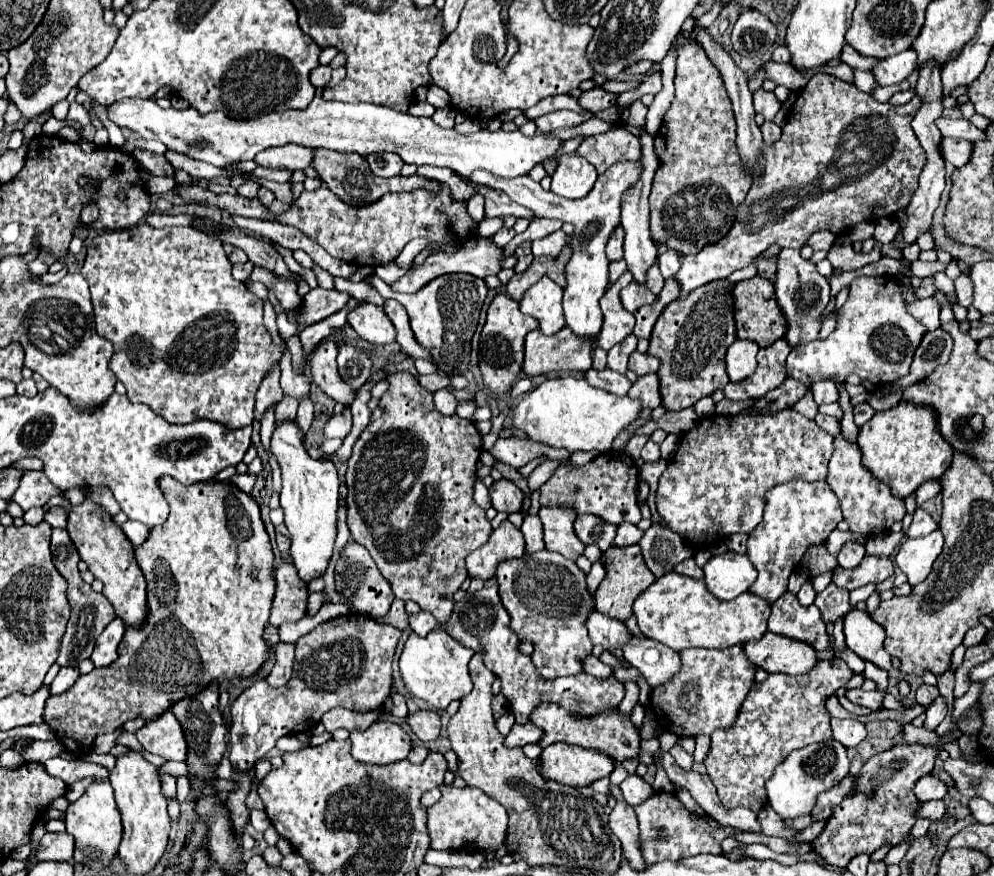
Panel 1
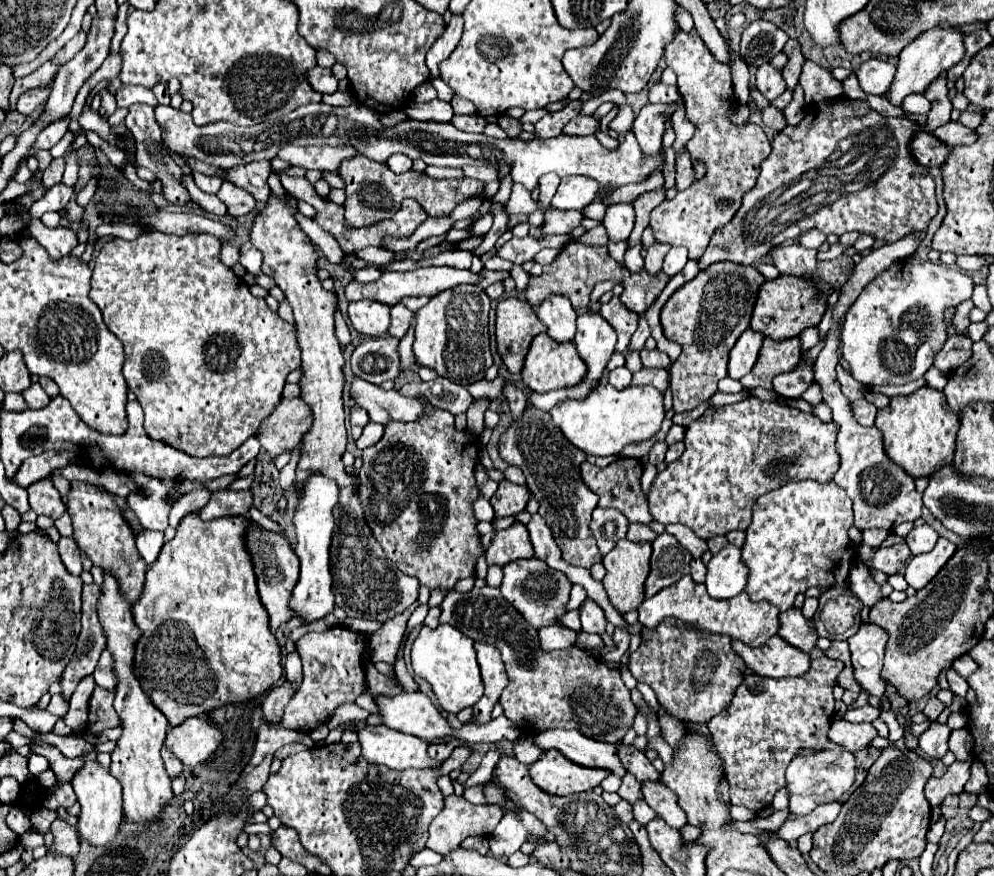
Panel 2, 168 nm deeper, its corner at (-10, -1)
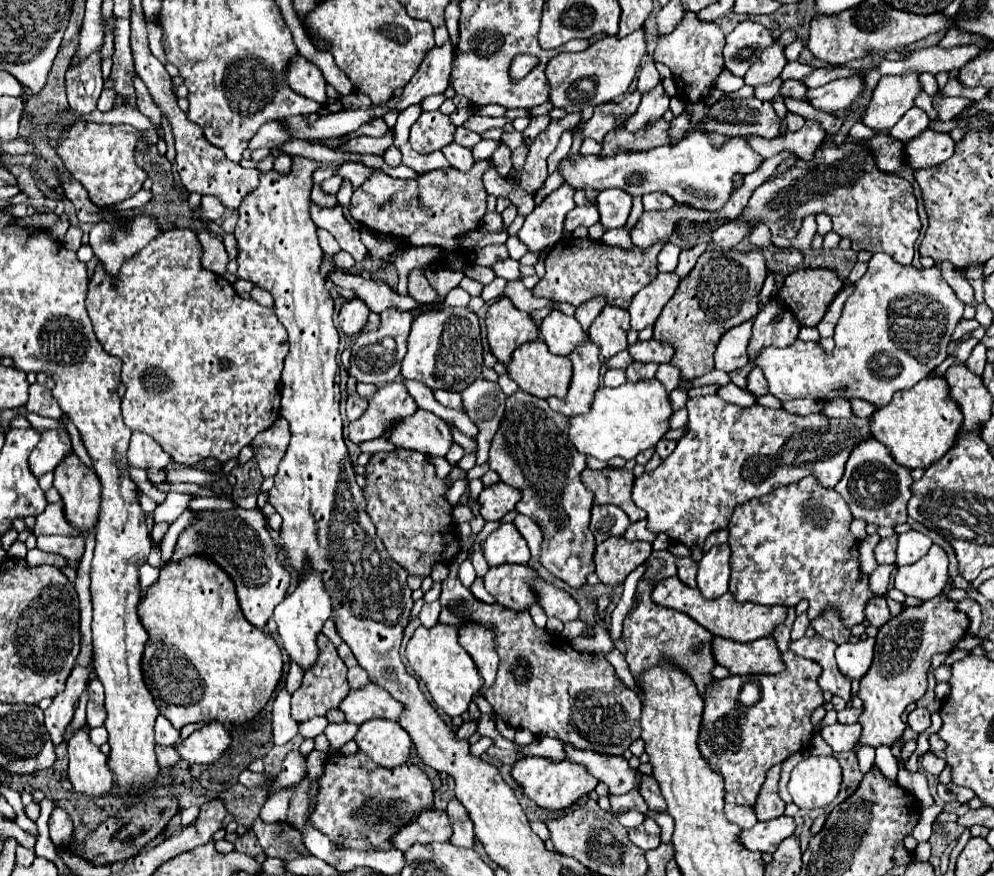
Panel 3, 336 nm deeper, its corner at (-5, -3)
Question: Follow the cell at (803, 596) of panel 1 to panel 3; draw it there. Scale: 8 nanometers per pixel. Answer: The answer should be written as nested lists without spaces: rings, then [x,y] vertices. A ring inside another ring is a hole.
[[[802,613],[802,615],[798,615],[796,617],[796,621],[794,621],[794,625],[792,625],[792,633],[790,633],[790,637],[792,637],[792,641],[796,641],[796,639],[800,639],[804,633],[806,633],[806,629],[808,629],[808,625],[810,625],[810,621],[808,621],[808,615],[806,613]]]

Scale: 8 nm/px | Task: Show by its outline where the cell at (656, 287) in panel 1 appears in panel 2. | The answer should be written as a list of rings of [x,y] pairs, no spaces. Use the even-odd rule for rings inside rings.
[[[655,243],[653,247],[647,249],[647,255],[645,255],[645,271],[649,275],[655,275],[663,269],[663,259],[667,255],[671,247],[669,245],[661,245],[661,243]]]

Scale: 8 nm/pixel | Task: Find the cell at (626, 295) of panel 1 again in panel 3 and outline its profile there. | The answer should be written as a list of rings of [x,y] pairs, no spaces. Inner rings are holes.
[[[564,237],[562,241],[558,241],[558,245],[550,249],[550,255],[544,261],[546,275],[544,279],[540,279],[532,293],[550,301],[570,303],[574,307],[580,307],[582,303],[602,295],[606,297],[608,305],[628,309],[632,297],[658,275],[656,255],[664,245],[666,241],[660,241],[650,249],[638,249],[636,245],[632,249],[622,249],[606,245],[602,241]]]

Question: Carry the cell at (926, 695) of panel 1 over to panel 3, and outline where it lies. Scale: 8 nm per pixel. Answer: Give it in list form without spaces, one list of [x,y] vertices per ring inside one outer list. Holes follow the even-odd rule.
[[[914,709],[912,713],[908,713],[908,727],[914,729],[916,733],[922,733],[930,727],[930,713],[928,709]]]

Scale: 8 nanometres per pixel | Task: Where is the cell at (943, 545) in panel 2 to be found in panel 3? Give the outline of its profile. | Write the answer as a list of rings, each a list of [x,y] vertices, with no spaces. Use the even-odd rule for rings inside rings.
[[[932,545],[930,551],[920,561],[896,569],[894,587],[908,597],[928,601],[942,593],[946,581],[948,581],[948,557],[938,545]]]

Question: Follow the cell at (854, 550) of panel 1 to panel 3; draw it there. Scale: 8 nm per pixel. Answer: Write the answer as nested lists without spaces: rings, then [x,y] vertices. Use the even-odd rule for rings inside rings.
[[[874,597],[874,599],[868,601],[868,605],[866,605],[866,619],[876,629],[880,629],[890,619],[890,611],[886,607],[886,599],[884,597]]]

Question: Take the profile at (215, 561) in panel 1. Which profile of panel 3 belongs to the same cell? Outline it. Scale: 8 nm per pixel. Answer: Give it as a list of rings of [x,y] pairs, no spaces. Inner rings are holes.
[[[192,555],[160,569],[158,583],[138,607],[150,635],[142,669],[158,711],[176,727],[188,723],[232,723],[254,719],[282,677],[278,643],[250,625],[236,599],[234,583],[212,561]]]

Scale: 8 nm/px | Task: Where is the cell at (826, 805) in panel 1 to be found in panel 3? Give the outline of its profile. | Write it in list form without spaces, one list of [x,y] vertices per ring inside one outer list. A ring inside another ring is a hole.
[[[776,817],[772,821],[756,823],[750,829],[742,829],[742,845],[750,851],[760,851],[760,853],[774,853],[774,849],[790,835],[794,835],[794,819],[792,817]]]

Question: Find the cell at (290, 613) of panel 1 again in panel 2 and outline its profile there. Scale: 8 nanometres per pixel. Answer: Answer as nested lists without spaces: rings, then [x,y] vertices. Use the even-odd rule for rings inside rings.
[[[251,527],[247,533],[247,549],[253,557],[255,563],[255,575],[257,575],[257,587],[259,587],[259,597],[269,613],[271,619],[271,631],[283,627],[289,619],[293,619],[291,615],[291,607],[289,607],[289,597],[291,591],[295,589],[295,583],[299,579],[299,559],[293,553],[289,541],[283,535],[265,531],[261,527]]]

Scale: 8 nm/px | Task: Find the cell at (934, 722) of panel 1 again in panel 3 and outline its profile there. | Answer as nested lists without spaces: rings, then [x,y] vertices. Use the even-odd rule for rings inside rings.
[[[924,753],[920,765],[922,765],[922,771],[938,777],[938,773],[942,773],[942,769],[946,767],[946,761],[940,759],[940,757],[936,757],[936,755],[932,755],[932,753]]]

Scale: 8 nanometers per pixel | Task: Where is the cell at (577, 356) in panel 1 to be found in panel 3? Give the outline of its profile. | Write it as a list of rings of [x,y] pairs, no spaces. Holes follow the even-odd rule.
[[[538,339],[538,341],[532,341],[532,343],[518,347],[512,353],[508,373],[510,373],[510,379],[516,381],[522,391],[526,391],[534,397],[540,397],[540,399],[558,397],[558,399],[562,399],[562,397],[566,397],[568,383],[572,379],[572,363],[570,363],[568,357],[560,357],[560,355],[550,353],[548,345]]]

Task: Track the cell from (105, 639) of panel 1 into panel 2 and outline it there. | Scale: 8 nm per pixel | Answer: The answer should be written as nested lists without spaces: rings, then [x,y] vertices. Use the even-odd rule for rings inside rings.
[[[103,649],[103,655],[101,655],[99,663],[97,663],[97,669],[93,671],[95,683],[97,683],[99,687],[103,687],[103,689],[113,689],[113,687],[115,687],[117,679],[115,679],[115,669],[113,669],[113,665],[115,665],[113,655],[109,653],[109,649]]]

